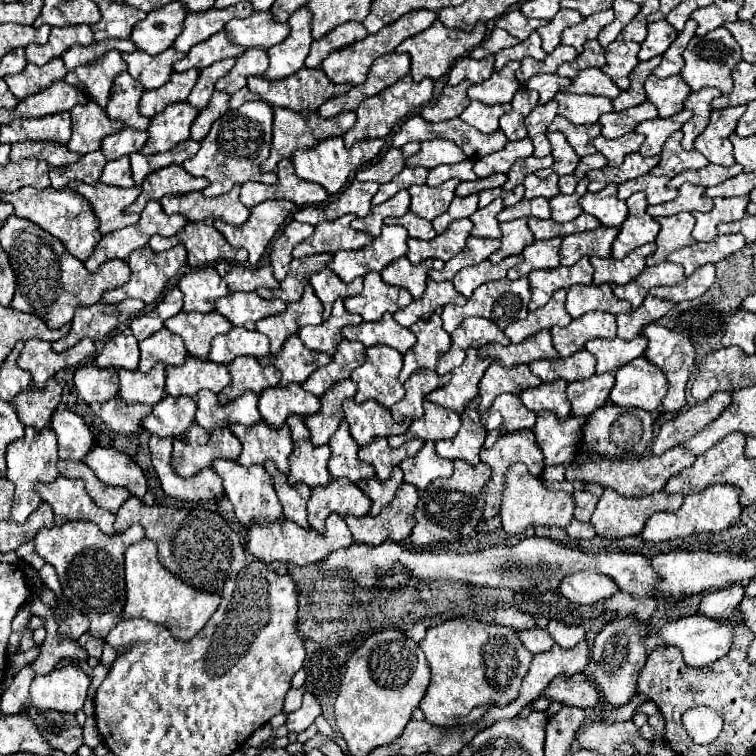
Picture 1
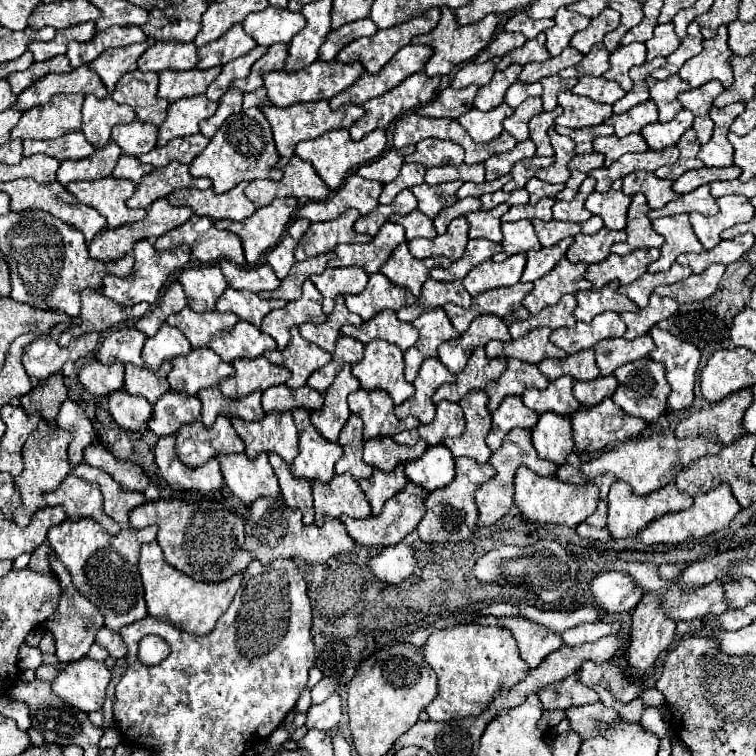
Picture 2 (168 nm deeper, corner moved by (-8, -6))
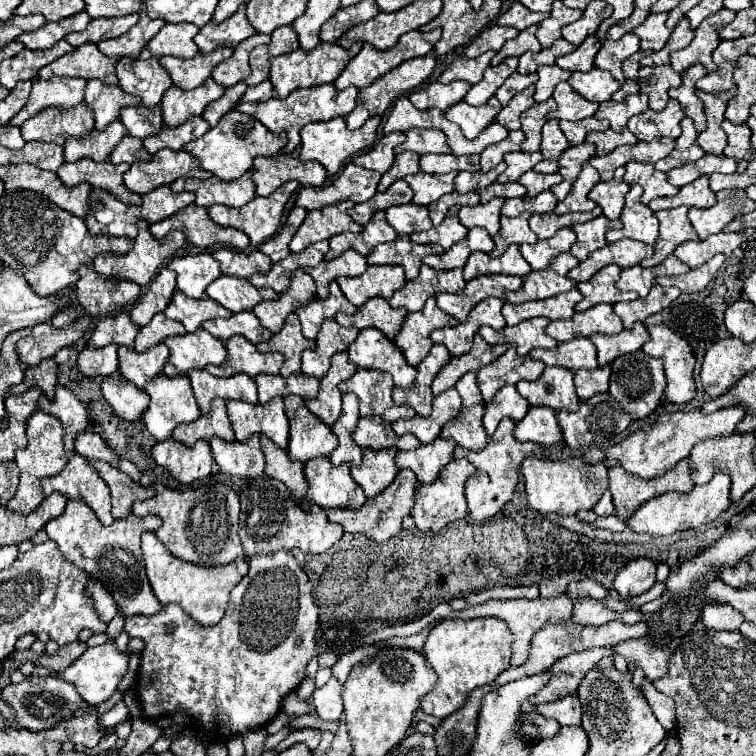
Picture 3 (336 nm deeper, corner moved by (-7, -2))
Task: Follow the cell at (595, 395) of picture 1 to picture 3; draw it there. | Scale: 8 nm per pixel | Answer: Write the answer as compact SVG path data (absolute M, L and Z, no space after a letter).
M597 367L597 369L581 369L575 373L575 387L581 401L587 401L595 393L605 393L609 389L609 373L611 367Z

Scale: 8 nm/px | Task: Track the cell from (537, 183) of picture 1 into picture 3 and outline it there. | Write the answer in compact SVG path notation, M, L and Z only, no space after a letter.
M527 171L519 177L519 183L527 187L527 195L529 197L535 197L539 195L541 191L547 191L551 189L551 185L555 183L561 183L561 175L559 173L553 173L553 175L543 175L543 173L535 173L535 171Z

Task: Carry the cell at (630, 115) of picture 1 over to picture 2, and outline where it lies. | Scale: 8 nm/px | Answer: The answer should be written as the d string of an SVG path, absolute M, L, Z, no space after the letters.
M646 101L622 115L612 115L606 123L614 125L618 137L626 137L628 133L640 133L646 125L658 123L658 107L654 105L654 101Z

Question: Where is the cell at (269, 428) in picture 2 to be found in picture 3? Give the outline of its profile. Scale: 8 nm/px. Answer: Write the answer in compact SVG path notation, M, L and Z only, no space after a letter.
M273 397L273 401L261 405L249 405L245 401L227 401L227 413L237 441L245 441L255 433L265 433L273 443L287 449L289 441L289 421L283 411L283 399Z

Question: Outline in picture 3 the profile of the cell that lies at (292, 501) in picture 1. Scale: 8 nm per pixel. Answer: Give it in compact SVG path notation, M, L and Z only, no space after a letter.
M259 435L261 439L261 451L265 455L265 473L269 477L275 477L279 481L283 481L293 499L301 501L307 493L307 479L303 475L303 463L301 461L289 461L289 455L285 449L281 449L279 445L275 445L273 441L269 441L269 437Z

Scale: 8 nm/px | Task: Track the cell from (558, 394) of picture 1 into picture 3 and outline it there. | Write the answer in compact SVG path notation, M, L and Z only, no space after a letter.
M545 367L543 375L537 381L521 381L515 387L529 405L545 405L555 411L575 411L579 407L573 373L563 367Z

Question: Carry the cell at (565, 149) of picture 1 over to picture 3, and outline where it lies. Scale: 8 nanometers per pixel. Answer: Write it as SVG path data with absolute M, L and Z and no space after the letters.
M551 119L543 125L543 141L541 141L541 155L543 161L539 161L533 169L541 171L541 173L557 173L557 161L561 151L565 151L569 147L567 137L561 133L559 129L559 121Z

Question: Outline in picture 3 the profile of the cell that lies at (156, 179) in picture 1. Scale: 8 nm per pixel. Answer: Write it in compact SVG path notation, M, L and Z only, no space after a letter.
M161 149L157 155L153 155L151 161L135 161L123 177L127 189L143 195L159 185L169 185L179 177L209 179L211 173L205 173L197 165L197 157L185 153L183 149L181 151Z

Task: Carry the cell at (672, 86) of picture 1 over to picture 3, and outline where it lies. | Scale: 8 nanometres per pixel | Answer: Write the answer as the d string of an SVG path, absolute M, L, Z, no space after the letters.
M671 65L641 67L639 69L639 85L641 85L641 93L645 93L649 97L649 107L653 111L663 111L669 101L667 91L671 87L681 85L681 75L673 73Z

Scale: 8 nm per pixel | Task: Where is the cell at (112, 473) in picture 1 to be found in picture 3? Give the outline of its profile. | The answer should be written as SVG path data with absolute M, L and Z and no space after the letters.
M83 431L81 435L77 435L77 441L75 441L75 451L87 459L101 459L117 469L121 469L123 473L127 473L133 481L139 481L141 477L141 471L131 463L131 461L125 461L121 457L117 457L113 453L113 449L101 439L101 435L97 433L91 433L91 431Z

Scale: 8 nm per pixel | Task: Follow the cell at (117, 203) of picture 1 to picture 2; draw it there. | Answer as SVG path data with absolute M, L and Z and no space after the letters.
M104 177L102 181L76 181L66 189L74 193L78 201L94 207L100 215L104 215L108 221L108 229L136 223L146 217L144 209L126 207L126 201L136 191L136 185L132 181L116 181L114 177Z

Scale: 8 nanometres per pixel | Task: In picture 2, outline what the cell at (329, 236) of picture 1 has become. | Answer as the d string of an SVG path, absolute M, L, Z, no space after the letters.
M348 209L338 219L312 223L306 235L296 245L294 251L296 261L304 261L334 251L340 243L368 243L372 239L370 235L360 235L354 231L354 221L358 221L358 217L360 213L356 209Z

